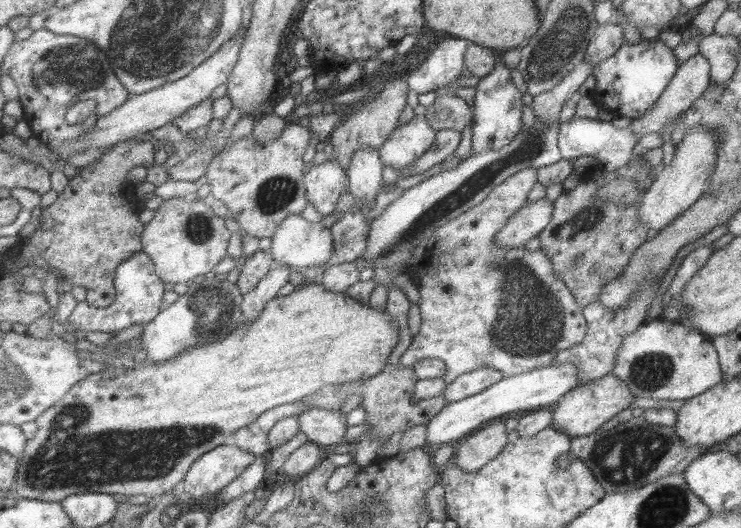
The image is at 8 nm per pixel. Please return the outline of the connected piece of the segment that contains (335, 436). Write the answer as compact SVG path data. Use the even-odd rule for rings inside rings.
M311 408L299 417L301 432L305 433L310 441L321 446L342 443L341 438L347 432L347 414L335 410L325 410L325 408Z

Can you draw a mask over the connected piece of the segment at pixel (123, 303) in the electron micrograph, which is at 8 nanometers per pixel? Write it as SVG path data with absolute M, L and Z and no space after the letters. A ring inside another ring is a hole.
M141 251L124 260L116 270L116 301L107 308L99 308L86 303L78 303L67 318L65 326L70 330L83 332L117 332L133 326L146 325L156 319L163 306L165 281L157 274L153 259Z

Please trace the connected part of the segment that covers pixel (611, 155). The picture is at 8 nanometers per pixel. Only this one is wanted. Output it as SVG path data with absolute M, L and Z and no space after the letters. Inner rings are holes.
M602 114L598 118L583 118L572 116L566 122L561 122L556 138L561 159L578 158L579 156L593 156L603 163L604 170L611 172L625 166L632 158L632 149L640 138L638 132L632 132L630 125L617 129L609 121L609 116Z

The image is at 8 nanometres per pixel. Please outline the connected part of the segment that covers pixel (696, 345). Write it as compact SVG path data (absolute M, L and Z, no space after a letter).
M662 317L646 320L629 333L613 360L611 374L627 386L633 397L685 401L725 378L709 337L688 330L677 320L668 321Z

